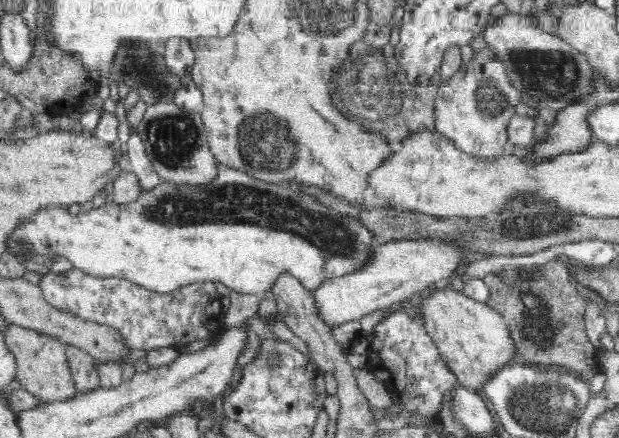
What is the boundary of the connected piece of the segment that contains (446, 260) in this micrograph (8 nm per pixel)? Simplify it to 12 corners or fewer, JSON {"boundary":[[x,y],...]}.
{"boundary":[[378,243],[356,273],[312,291],[336,327],[439,286],[462,251]]}

